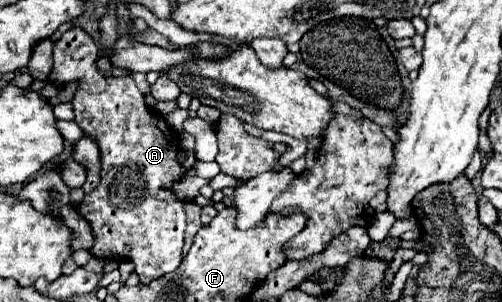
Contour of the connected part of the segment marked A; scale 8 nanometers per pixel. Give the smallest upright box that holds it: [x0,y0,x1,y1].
[47,26,185,284]

